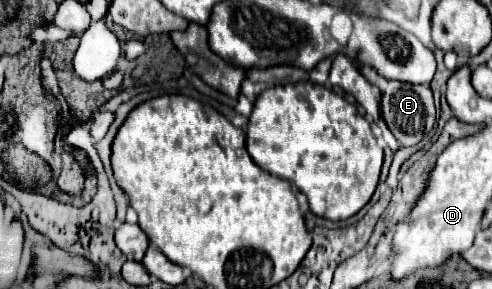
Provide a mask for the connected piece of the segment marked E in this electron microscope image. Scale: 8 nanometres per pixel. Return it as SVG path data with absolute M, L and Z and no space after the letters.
M358 65L358 69L360 69L360 73L364 73L364 77L368 81L372 81L372 85L376 85L382 91L380 111L382 111L386 125L398 139L398 143L402 147L412 147L412 145L420 143L424 139L424 135L430 133L430 129L434 127L434 121L436 121L436 109L434 109L430 85L410 85L410 83L402 83L402 81L392 81L392 79L380 77L380 73L376 73L376 69L372 69L370 65Z

